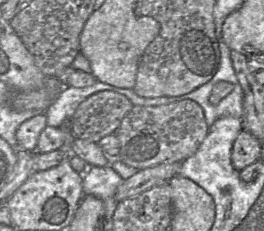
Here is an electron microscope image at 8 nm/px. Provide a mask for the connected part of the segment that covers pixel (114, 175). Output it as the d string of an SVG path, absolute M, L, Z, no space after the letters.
M118 158L110 160L110 164L104 167L88 167L82 174L83 197L92 195L101 199L109 213L114 214L118 205L115 198L118 187L137 171Z

